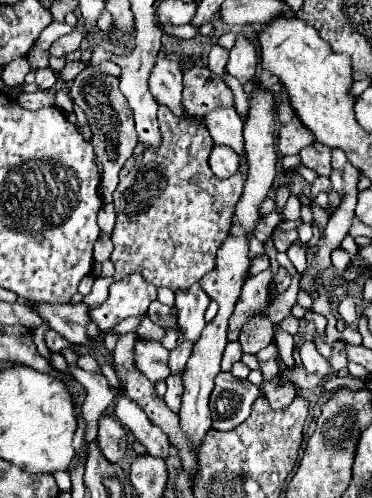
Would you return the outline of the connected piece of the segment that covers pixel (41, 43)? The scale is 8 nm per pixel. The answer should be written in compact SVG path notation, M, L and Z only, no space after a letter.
M51 22L51 24L41 32L41 36L39 36L39 40L37 40L37 46L39 46L41 50L49 50L49 46L51 46L59 36L69 34L69 32L73 32L73 26L69 26L67 22Z

